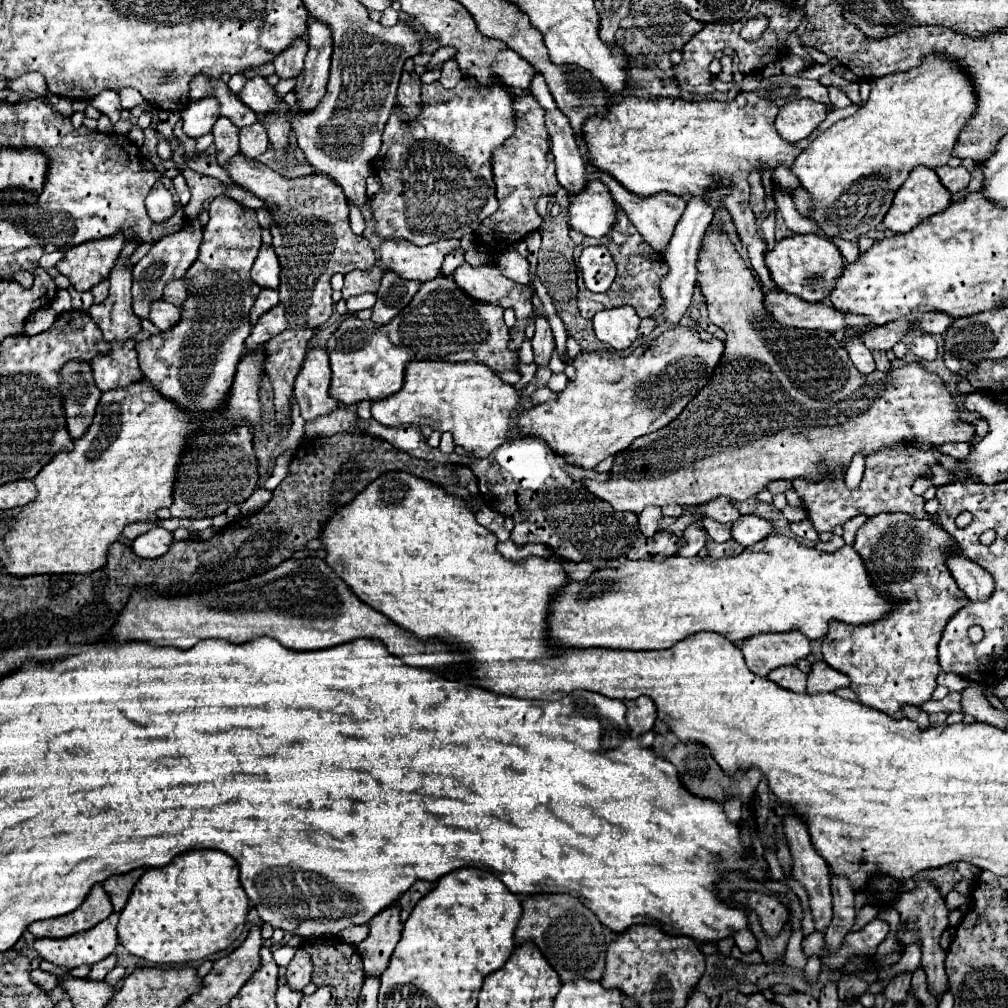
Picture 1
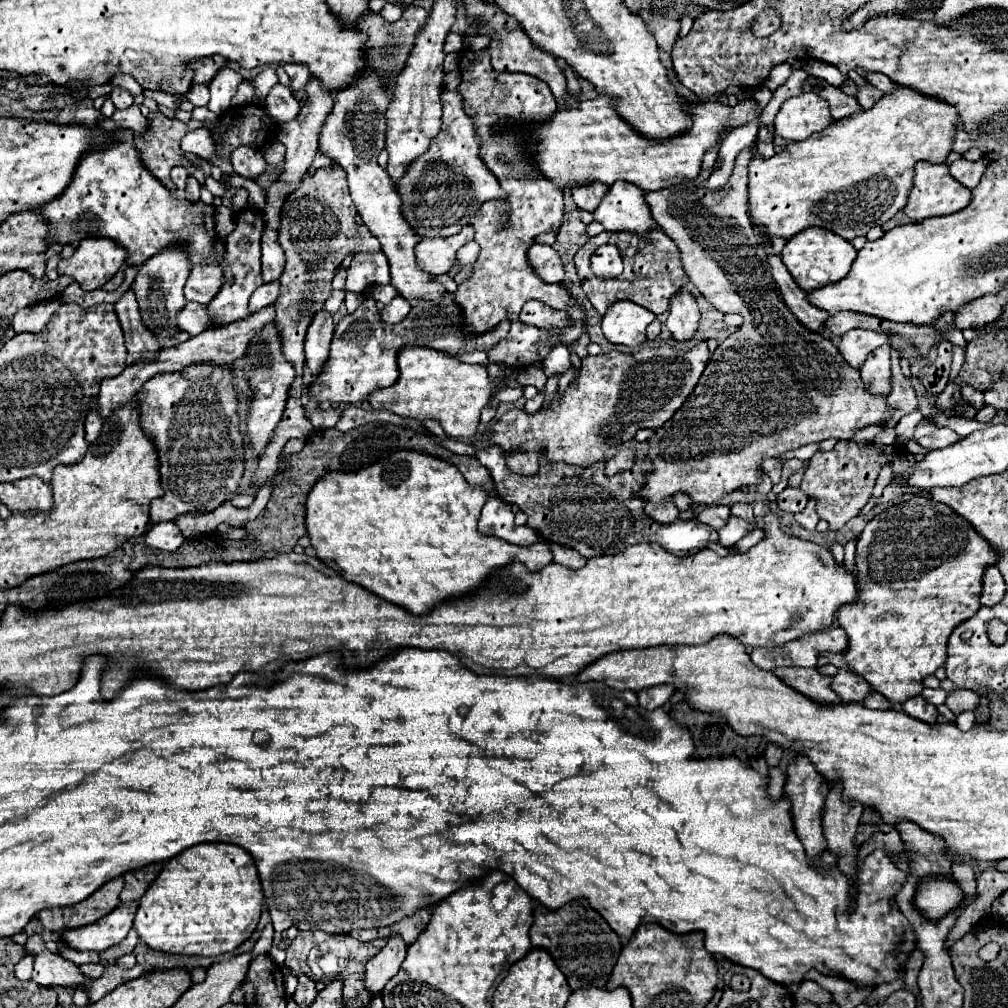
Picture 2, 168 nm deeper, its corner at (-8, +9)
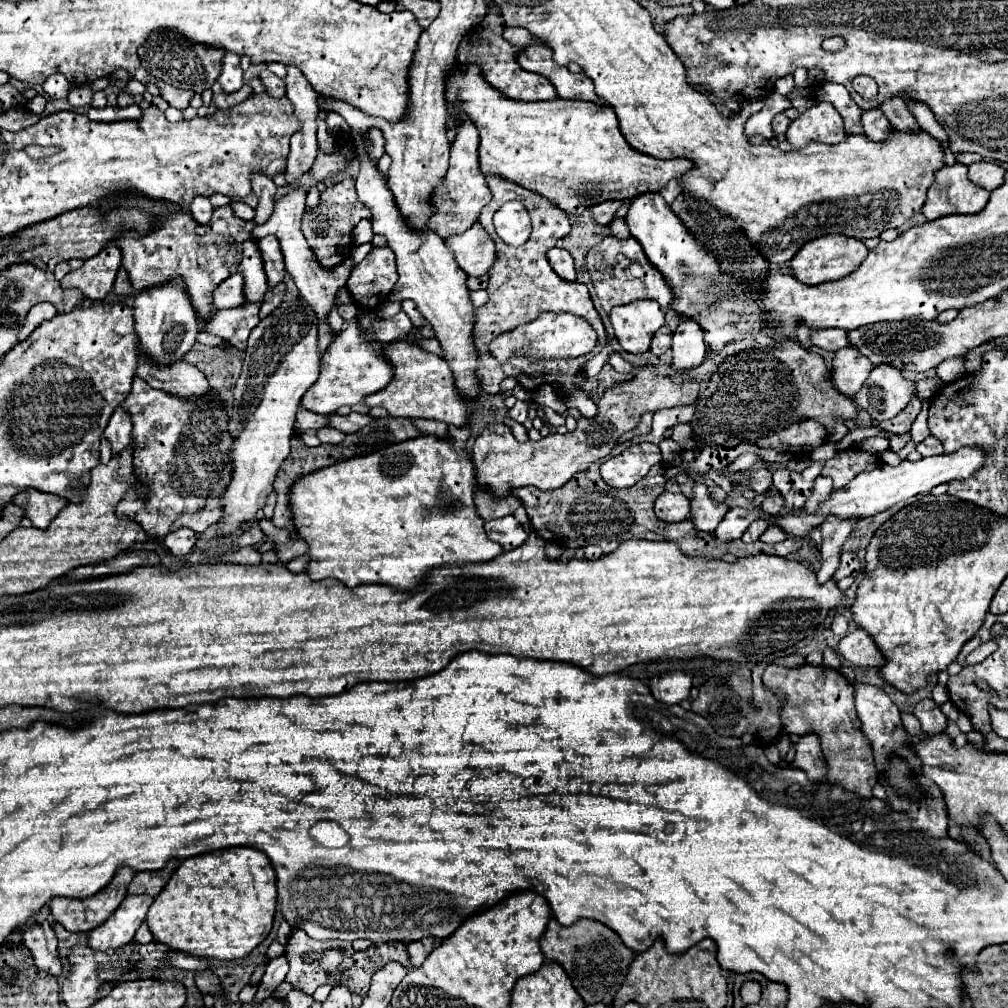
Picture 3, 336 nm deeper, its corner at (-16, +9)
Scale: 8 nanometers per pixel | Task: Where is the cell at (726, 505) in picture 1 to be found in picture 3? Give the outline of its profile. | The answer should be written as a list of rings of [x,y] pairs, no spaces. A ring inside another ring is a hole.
[[[754,519],[754,521],[750,523],[750,527],[746,529],[746,533],[742,535],[742,541],[744,541],[744,543],[756,541],[756,539],[766,531],[766,527],[768,527],[768,523],[766,523],[764,519]]]

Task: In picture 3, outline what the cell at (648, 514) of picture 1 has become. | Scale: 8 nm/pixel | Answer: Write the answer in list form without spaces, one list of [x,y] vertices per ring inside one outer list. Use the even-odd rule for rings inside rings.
[[[664,491],[656,499],[654,511],[656,511],[656,517],[662,519],[662,521],[668,521],[668,523],[682,521],[682,519],[690,517],[690,499],[686,495],[682,495],[682,493]]]

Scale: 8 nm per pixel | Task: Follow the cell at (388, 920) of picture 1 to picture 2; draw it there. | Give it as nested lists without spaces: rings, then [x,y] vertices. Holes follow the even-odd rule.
[[[400,935],[390,937],[388,945],[366,963],[364,987],[370,991],[370,995],[382,993],[384,985],[400,971],[400,965],[404,959],[406,959],[404,941],[400,939]]]

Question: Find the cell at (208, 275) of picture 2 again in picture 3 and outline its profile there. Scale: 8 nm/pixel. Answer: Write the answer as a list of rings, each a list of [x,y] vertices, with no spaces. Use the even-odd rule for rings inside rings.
[[[240,273],[230,275],[228,279],[224,279],[212,293],[212,303],[216,309],[230,309],[230,307],[240,307],[244,303],[244,295],[242,295],[242,285],[244,279]]]

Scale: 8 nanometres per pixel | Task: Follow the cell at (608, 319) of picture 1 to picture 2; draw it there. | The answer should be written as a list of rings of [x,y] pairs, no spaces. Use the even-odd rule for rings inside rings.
[[[620,301],[608,307],[602,319],[602,333],[614,345],[638,347],[646,341],[646,327],[656,315],[632,301]]]

